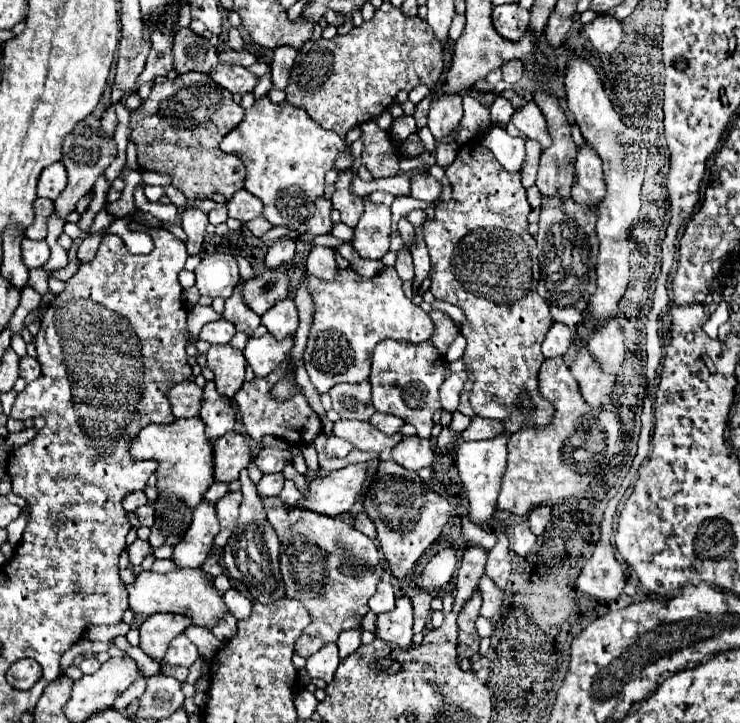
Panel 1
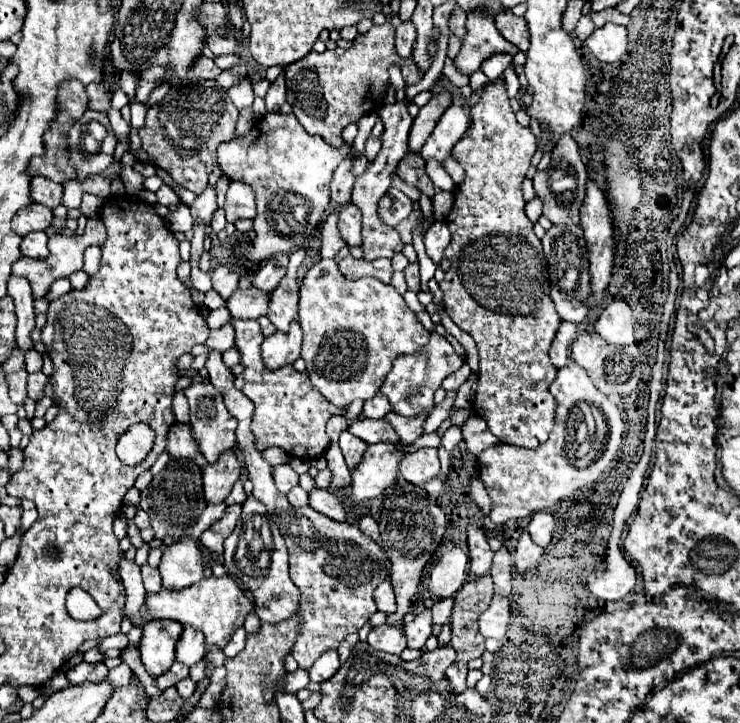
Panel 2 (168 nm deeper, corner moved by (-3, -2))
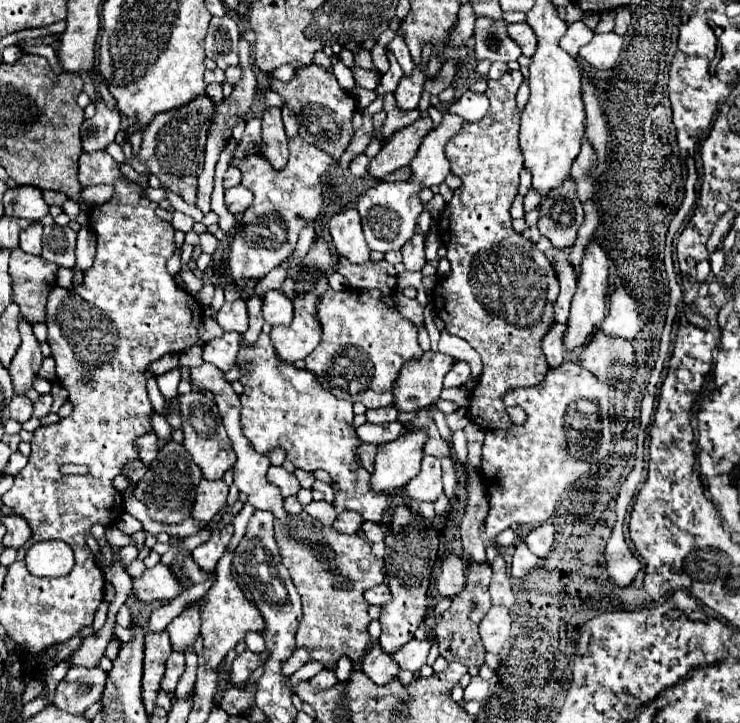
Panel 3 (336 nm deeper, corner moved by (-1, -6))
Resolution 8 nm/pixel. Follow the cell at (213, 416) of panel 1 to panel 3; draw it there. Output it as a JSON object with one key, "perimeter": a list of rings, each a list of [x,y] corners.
{"perimeter":[[[189,392],[185,396],[179,396],[179,402],[181,402],[181,418],[183,418],[183,434],[185,434],[183,446],[193,456],[193,462],[201,468],[207,480],[223,478],[223,474],[235,464],[235,452],[215,402],[201,392]]]}

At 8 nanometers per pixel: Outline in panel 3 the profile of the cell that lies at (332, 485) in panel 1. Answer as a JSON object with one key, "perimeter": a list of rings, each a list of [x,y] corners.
{"perimeter":[[[405,432],[395,442],[387,442],[377,448],[375,470],[371,474],[371,488],[375,492],[387,492],[403,488],[421,470],[423,444],[427,434]]]}

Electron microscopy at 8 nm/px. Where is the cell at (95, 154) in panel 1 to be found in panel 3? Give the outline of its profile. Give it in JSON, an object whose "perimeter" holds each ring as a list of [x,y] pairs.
{"perimeter":[[[103,100],[97,102],[97,112],[91,120],[85,120],[81,126],[81,142],[83,152],[97,152],[107,150],[107,146],[115,140],[119,132],[121,116],[115,110],[109,110]]]}

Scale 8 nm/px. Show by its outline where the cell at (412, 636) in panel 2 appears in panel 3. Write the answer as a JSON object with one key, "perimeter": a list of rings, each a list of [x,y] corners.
{"perimeter":[[[413,638],[411,642],[407,642],[407,646],[401,646],[393,654],[393,658],[399,664],[399,668],[407,668],[411,672],[417,672],[425,664],[427,654],[429,654],[429,648],[431,648],[431,642],[427,638],[425,640]]]}

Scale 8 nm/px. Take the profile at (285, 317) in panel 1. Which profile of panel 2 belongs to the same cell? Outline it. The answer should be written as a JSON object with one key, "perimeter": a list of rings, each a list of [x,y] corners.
{"perimeter":[[[295,250],[289,254],[289,268],[285,278],[279,282],[277,290],[273,290],[269,298],[269,320],[275,324],[277,330],[287,332],[289,324],[297,318],[297,306],[299,306],[299,284],[297,284],[297,268],[305,260],[307,252]]]}

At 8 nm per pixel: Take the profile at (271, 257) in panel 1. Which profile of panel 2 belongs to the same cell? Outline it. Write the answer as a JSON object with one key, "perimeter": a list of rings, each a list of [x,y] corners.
{"perimeter":[[[277,254],[273,256],[269,262],[265,262],[257,274],[253,276],[253,288],[261,290],[261,292],[271,292],[277,288],[277,284],[281,282],[281,278],[285,276],[287,270],[287,254]]]}

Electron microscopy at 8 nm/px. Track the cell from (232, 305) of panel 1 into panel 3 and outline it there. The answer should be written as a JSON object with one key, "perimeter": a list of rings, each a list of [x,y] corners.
{"perimeter":[[[261,334],[259,342],[247,350],[243,346],[243,336],[241,336],[241,348],[235,358],[235,366],[241,370],[241,386],[243,394],[241,398],[241,424],[243,424],[243,434],[249,438],[253,448],[261,454],[269,454],[275,448],[283,448],[287,452],[287,460],[293,462],[295,468],[301,470],[327,470],[329,476],[333,478],[337,486],[335,494],[335,510],[353,510],[363,516],[363,520],[371,522],[381,522],[381,516],[389,504],[389,494],[391,492],[373,492],[369,486],[369,472],[361,468],[361,464],[355,460],[355,448],[361,444],[355,428],[353,428],[353,404],[345,400],[337,400],[331,394],[327,394],[321,386],[315,374],[309,370],[299,370],[294,364],[279,362],[273,350],[273,344],[269,340],[269,334]]]}

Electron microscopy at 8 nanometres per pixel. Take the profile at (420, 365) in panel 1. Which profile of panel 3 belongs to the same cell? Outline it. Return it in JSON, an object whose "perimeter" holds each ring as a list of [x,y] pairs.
{"perimeter":[[[425,352],[419,360],[407,362],[393,386],[393,406],[399,412],[415,412],[439,400],[443,378],[455,360],[441,352]]]}

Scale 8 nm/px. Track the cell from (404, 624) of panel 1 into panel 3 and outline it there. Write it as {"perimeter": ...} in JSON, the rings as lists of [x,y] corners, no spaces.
{"perimeter":[[[379,644],[371,646],[371,650],[363,656],[361,668],[375,684],[387,684],[399,674],[399,666],[395,666],[391,654],[383,652]]]}

